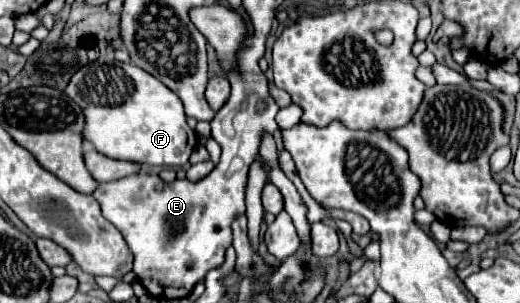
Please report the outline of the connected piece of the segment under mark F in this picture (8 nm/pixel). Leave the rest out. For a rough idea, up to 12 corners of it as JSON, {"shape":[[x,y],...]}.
{"shape":[[98,59],[66,93],[102,155],[184,167],[198,145],[180,97]]}

